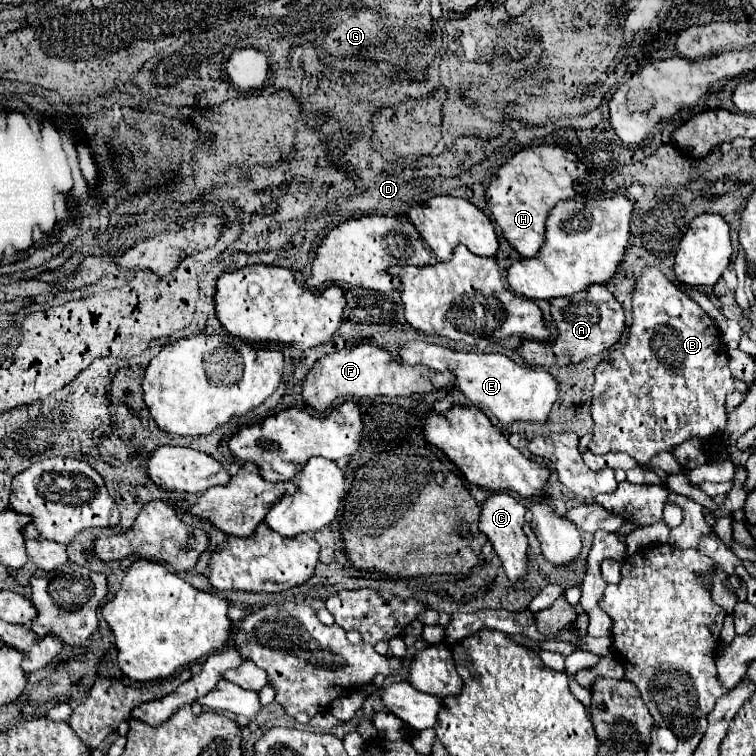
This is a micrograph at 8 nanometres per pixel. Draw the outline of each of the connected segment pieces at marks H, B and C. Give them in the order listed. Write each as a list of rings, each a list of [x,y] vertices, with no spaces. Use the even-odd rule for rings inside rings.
[[[535,144],[535,146],[519,150],[489,180],[485,194],[489,200],[493,220],[503,230],[503,236],[507,238],[507,242],[523,258],[531,258],[539,252],[539,248],[545,242],[547,214],[559,200],[575,196],[573,184],[585,174],[589,174],[587,166],[573,152],[561,146]]]
[[[643,268],[633,290],[633,322],[627,340],[615,348],[595,368],[593,386],[593,440],[589,450],[595,454],[625,452],[639,464],[649,462],[659,452],[671,452],[693,436],[713,438],[719,436],[727,424],[725,396],[735,390],[733,374],[729,370],[727,352],[721,344],[717,324],[701,310],[699,304],[679,292],[667,276],[655,268]]]
[[[489,494],[483,504],[481,504],[481,518],[479,518],[479,528],[485,532],[485,536],[491,540],[497,556],[503,562],[503,568],[507,572],[507,578],[511,582],[517,582],[519,578],[525,576],[527,572],[527,536],[523,532],[525,524],[525,512],[527,508],[519,504],[511,494]]]

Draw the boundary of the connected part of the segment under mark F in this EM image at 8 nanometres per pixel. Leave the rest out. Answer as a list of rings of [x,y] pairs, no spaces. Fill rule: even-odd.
[[[353,346],[343,348],[333,354],[321,356],[315,366],[307,372],[303,380],[303,402],[309,406],[329,406],[329,404],[341,404],[341,402],[355,402],[361,398],[379,398],[379,396],[393,396],[395,398],[407,398],[413,394],[429,394],[441,388],[451,388],[451,372],[435,372],[427,366],[409,366],[391,356],[387,350],[377,346]],[[385,372],[385,374],[383,374]],[[429,384],[435,384],[429,388]]]

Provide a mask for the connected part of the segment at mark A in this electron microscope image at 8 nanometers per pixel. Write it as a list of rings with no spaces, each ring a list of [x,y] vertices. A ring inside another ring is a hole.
[[[591,284],[591,288],[579,292],[579,296],[567,296],[559,300],[549,300],[551,316],[557,328],[555,340],[523,340],[519,346],[519,354],[529,366],[567,366],[581,362],[593,354],[609,350],[625,328],[625,314],[621,304],[603,284]]]

